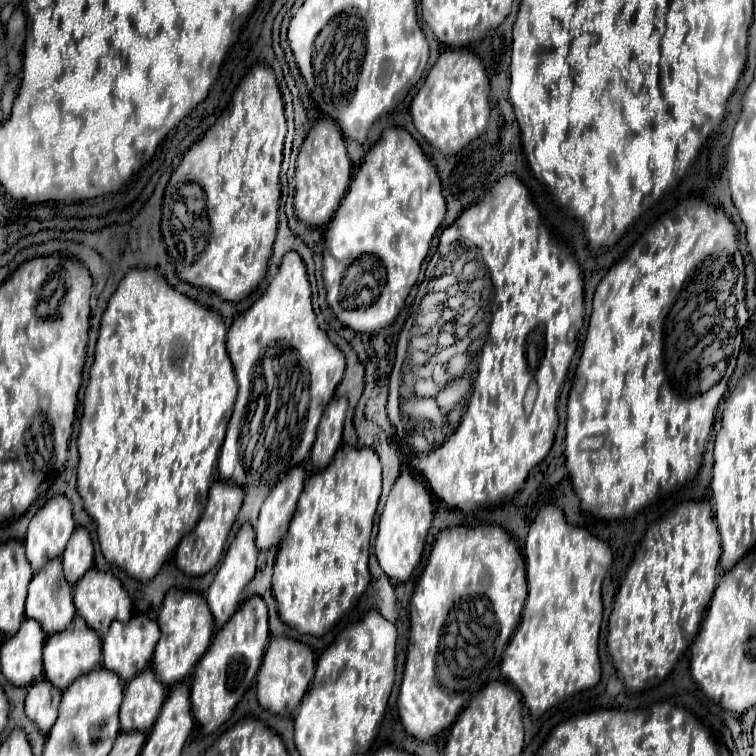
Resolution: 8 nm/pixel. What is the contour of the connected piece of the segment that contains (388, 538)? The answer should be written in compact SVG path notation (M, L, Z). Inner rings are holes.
M401 470L399 478L395 480L389 498L385 502L385 508L379 516L379 532L375 538L375 554L377 560L383 568L383 572L395 582L405 582L413 570L417 568L419 560L421 560L421 552L423 552L423 544L431 526L431 518L433 518L433 500L431 500L431 492L425 484L425 480L409 470Z

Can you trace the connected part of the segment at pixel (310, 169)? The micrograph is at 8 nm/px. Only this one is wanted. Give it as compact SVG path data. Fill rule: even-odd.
M317 120L309 130L299 156L297 156L297 174L295 174L295 214L309 226L325 226L339 208L349 180L353 164L347 156L345 140L341 128L331 120Z

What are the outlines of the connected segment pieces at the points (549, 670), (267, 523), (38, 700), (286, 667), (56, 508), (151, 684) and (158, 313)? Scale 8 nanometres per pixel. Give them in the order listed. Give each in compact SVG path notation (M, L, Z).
M541 508L527 534L525 562L529 584L527 604L521 612L521 622L505 648L501 672L519 690L531 716L537 718L545 710L561 702L565 696L593 688L599 682L601 666L597 656L597 642L603 614L601 586L613 562L613 554L603 540L595 538L583 526L569 526L561 508Z
M295 466L273 486L273 490L269 492L269 496L261 506L259 520L255 524L259 550L267 550L281 542L295 514L303 484L305 484L305 470L301 466Z
M45 678L35 680L27 686L27 700L25 700L25 714L29 720L37 724L37 728L47 734L51 730L51 724L57 720L57 708L61 700L59 688L53 688L51 682Z
M273 638L263 654L263 664L257 674L257 698L259 704L275 714L289 716L301 702L315 674L315 652L291 638Z
M65 494L49 498L31 518L25 548L33 572L41 570L43 564L55 556L61 556L67 540L75 530L71 502Z
M151 670L141 672L135 680L125 684L123 704L121 704L121 728L123 730L141 730L149 732L161 704L167 696L167 690Z
M131 268L125 278L121 280L119 288L113 292L109 298L109 304L103 312L101 318L101 330L95 346L95 360L89 372L89 384L85 388L85 398L83 398L83 418L81 418L81 428L79 428L79 438L77 438L77 448L79 448L79 468L77 468L77 488L83 498L83 508L85 512L95 520L97 524L97 536L99 536L99 546L107 562L117 564L123 568L131 578L137 578L141 582L151 580L167 556L175 550L179 540L191 532L195 522L199 520L205 502L207 502L207 490L213 480L217 456L225 438L225 428L233 412L235 396L237 396L237 380L233 374L233 364L227 356L225 350L225 338L227 338L227 324L219 312L199 306L195 300L187 298L185 294L179 294L175 288L167 284L163 274L157 268Z

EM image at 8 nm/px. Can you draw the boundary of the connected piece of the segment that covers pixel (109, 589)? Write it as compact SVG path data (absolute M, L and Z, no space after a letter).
M95 568L75 584L73 600L77 614L83 616L83 620L87 620L87 624L91 624L99 634L105 634L113 620L127 622L133 616L133 602L119 578Z

